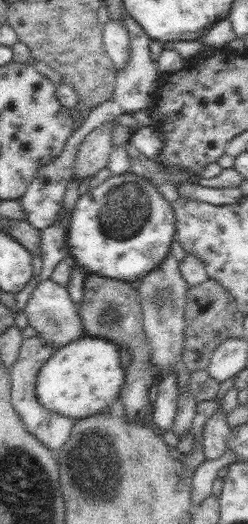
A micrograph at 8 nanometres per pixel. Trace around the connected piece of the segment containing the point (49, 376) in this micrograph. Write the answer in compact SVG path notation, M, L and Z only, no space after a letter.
M85 333L78 340L73 340L62 348L55 350L50 358L39 370L35 393L40 404L51 412L57 412L62 416L68 416L76 420L86 418L94 413L103 410L112 410L114 401L120 402L119 392L122 383L125 382L125 370L120 364L120 348L116 343L99 336L92 336Z

